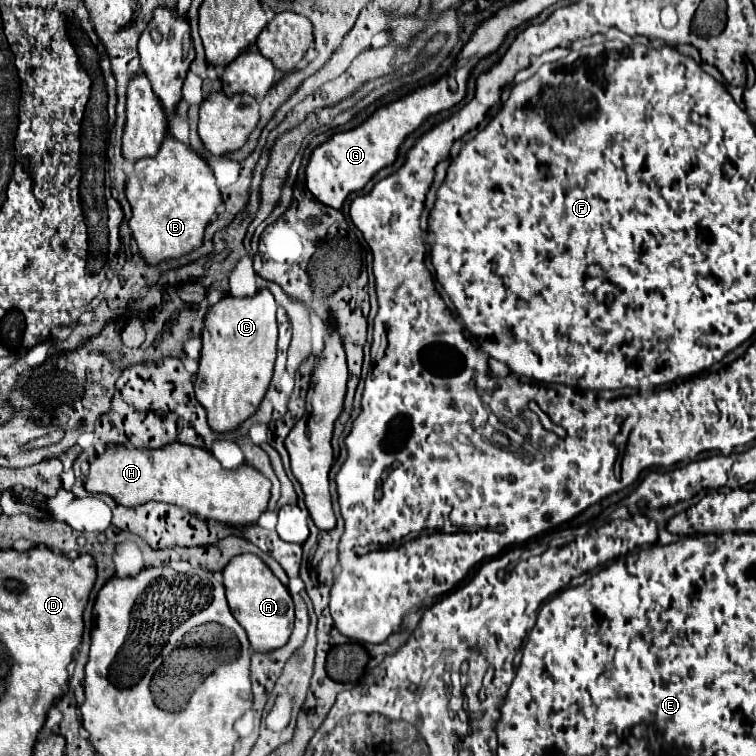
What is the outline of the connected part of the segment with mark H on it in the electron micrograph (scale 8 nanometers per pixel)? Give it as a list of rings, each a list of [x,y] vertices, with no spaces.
[[[169,443],[161,449],[107,449],[91,461],[85,489],[89,493],[105,493],[125,507],[161,501],[183,507],[197,517],[235,527],[257,523],[271,497],[271,481],[251,465],[223,469],[211,451],[183,443]]]

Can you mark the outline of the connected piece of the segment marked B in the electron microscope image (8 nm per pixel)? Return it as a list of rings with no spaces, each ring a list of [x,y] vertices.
[[[165,137],[159,153],[147,159],[147,183],[135,177],[125,185],[125,195],[133,217],[129,227],[139,245],[139,253],[149,265],[177,259],[203,245],[205,227],[211,223],[221,193],[209,165],[175,137]]]

